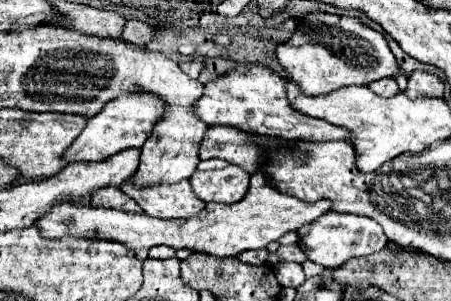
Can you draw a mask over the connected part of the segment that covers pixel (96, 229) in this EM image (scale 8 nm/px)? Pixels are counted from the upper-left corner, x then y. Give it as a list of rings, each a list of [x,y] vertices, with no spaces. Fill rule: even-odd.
[[[252,174],[250,188],[240,202],[234,204],[218,204],[210,202],[206,208],[186,220],[158,220],[146,214],[130,214],[106,208],[94,208],[84,204],[58,204],[46,216],[38,220],[38,228],[42,236],[60,238],[64,234],[78,238],[92,238],[98,234],[104,240],[114,240],[126,244],[132,250],[152,248],[158,244],[166,244],[172,248],[190,248],[194,252],[206,252],[218,258],[236,256],[244,250],[266,248],[270,242],[280,240],[284,234],[302,228],[304,224],[314,222],[318,216],[330,212],[330,200],[318,202],[302,202],[296,196],[282,194],[268,176]]]

